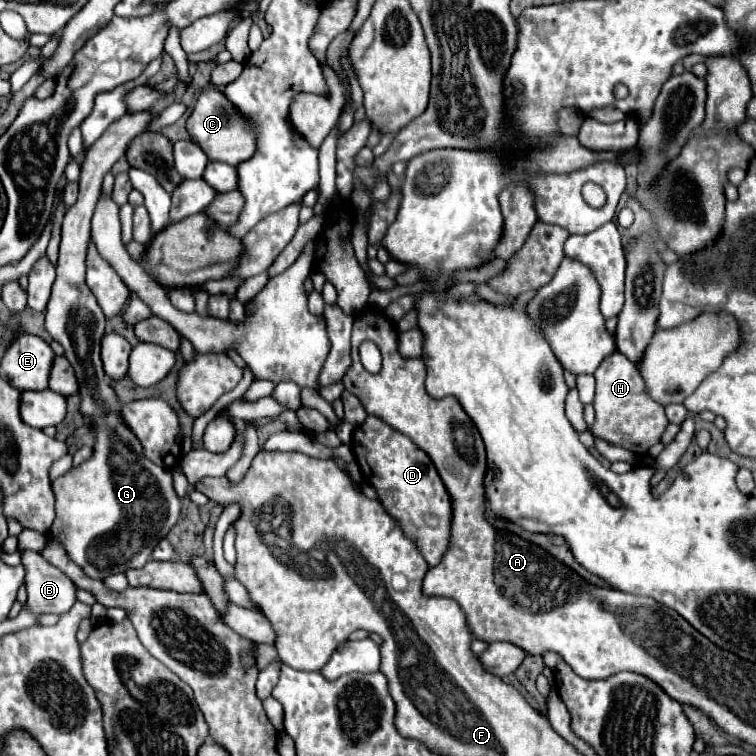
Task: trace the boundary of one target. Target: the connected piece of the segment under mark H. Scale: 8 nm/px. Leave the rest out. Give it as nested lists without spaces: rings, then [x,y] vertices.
[[[613,352],[611,356],[607,356],[593,376],[597,380],[597,392],[593,402],[597,420],[591,426],[591,432],[635,454],[645,454],[653,444],[661,440],[661,434],[669,424],[663,406],[659,406],[655,400],[651,400],[645,394],[645,388],[643,388],[645,384],[641,374],[633,366],[633,362],[619,352]]]

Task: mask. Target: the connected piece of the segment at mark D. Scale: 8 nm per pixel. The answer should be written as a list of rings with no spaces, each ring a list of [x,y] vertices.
[[[369,416],[353,432],[353,452],[363,478],[377,488],[387,514],[399,522],[407,538],[415,542],[429,566],[437,566],[451,546],[453,500],[435,470],[431,458],[407,436],[393,430],[375,416]]]

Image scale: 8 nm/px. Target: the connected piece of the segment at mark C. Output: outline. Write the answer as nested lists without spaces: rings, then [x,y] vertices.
[[[203,90],[197,98],[197,104],[187,118],[187,132],[191,140],[207,154],[209,160],[227,162],[231,166],[237,166],[243,160],[249,160],[255,152],[255,138],[249,130],[249,124],[235,112],[231,102],[219,92],[219,90]]]

